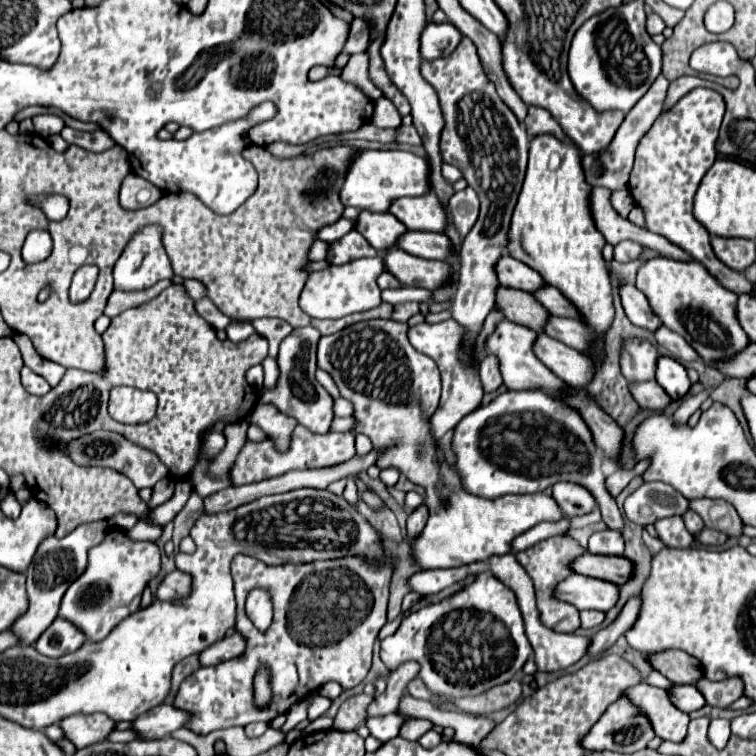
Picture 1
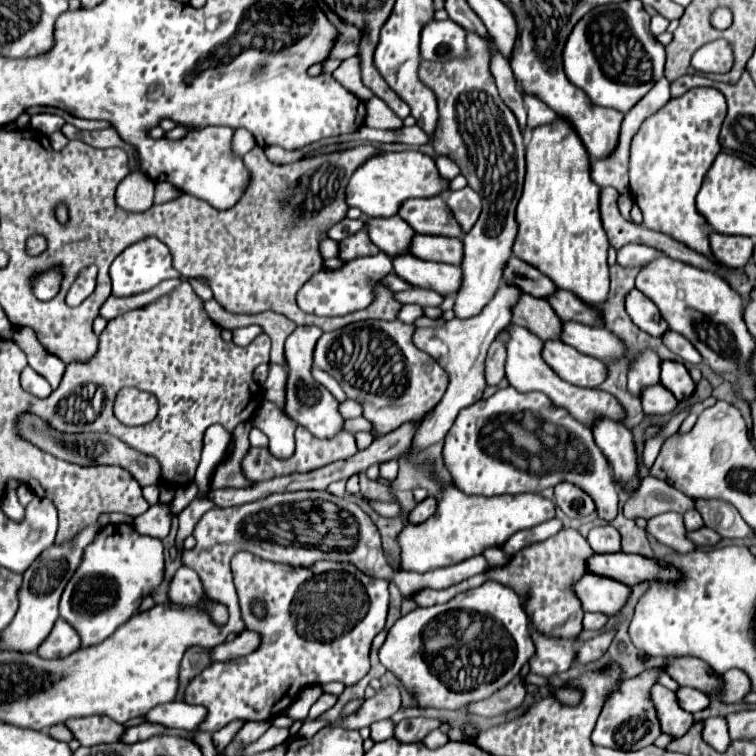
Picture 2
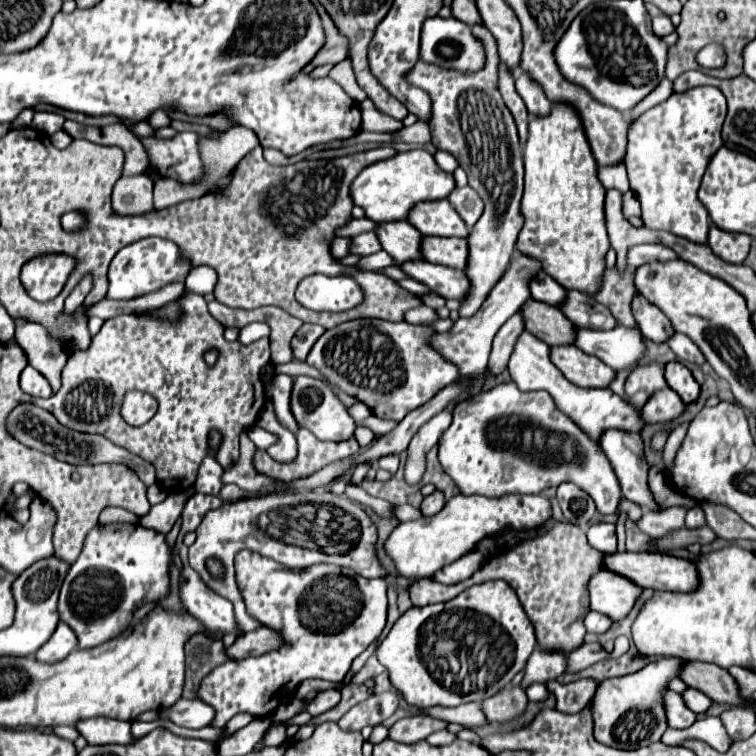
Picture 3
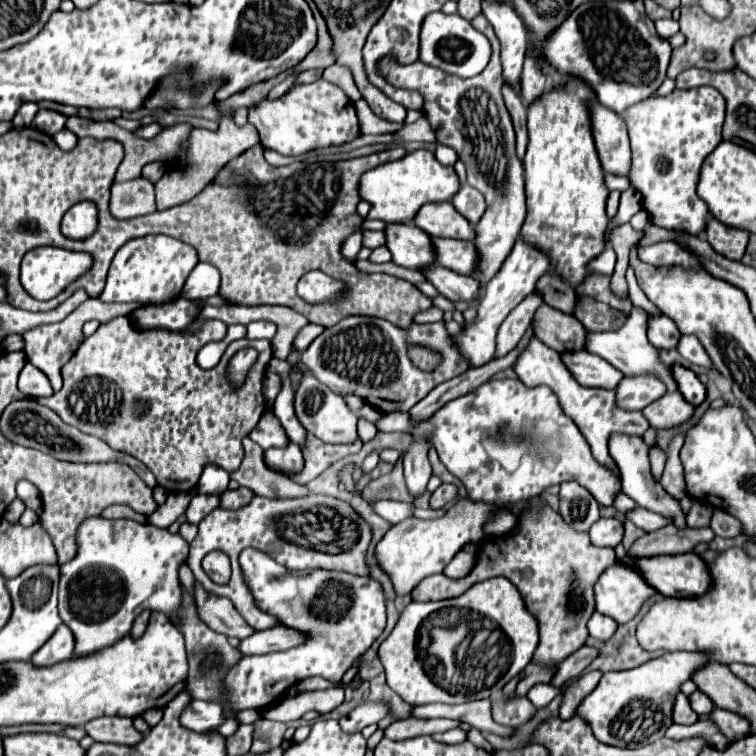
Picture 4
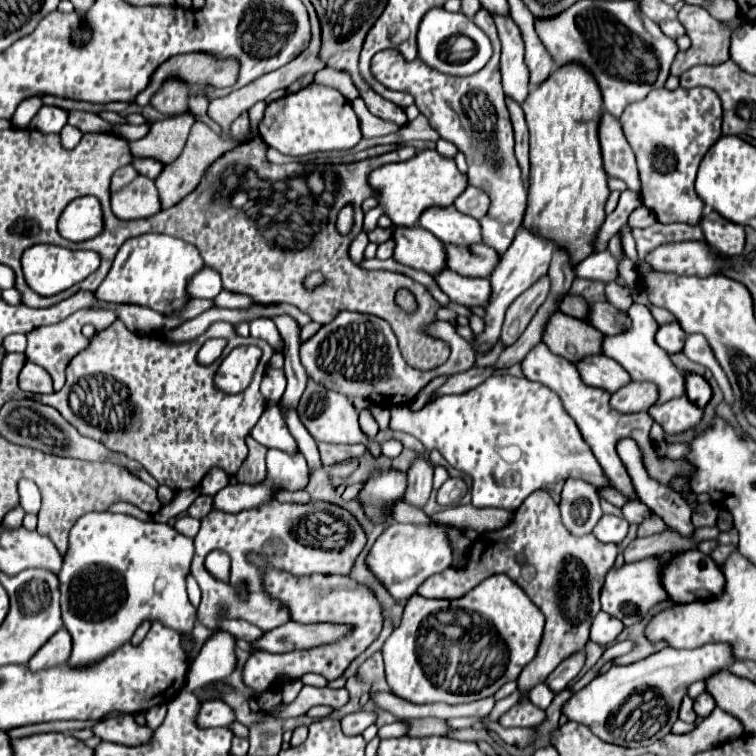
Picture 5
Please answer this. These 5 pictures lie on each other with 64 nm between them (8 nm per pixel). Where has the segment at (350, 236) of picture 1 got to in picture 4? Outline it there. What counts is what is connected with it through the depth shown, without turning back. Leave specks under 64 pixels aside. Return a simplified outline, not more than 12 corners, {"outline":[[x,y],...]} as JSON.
{"outline":[[364,230],[364,246],[384,244],[384,230]]}

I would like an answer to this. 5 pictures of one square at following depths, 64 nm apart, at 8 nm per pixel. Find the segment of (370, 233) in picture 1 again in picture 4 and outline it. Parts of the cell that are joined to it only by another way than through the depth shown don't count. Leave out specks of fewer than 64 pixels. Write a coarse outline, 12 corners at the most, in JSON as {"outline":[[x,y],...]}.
{"outline":[[408,224],[386,226],[392,262],[436,264],[432,236]]}

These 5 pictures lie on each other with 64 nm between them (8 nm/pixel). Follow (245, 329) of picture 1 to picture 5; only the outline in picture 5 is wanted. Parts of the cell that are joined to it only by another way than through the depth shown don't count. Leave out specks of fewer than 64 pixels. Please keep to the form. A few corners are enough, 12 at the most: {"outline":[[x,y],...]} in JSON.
{"outline":[[270,318],[252,320],[250,336],[266,340],[276,352],[284,348]]}

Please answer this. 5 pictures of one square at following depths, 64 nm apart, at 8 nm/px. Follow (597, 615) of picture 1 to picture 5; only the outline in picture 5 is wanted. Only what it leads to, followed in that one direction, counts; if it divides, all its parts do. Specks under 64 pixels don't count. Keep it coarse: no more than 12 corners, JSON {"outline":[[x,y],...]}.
{"outline":[[600,612],[594,618],[590,640],[612,644],[624,624]]}

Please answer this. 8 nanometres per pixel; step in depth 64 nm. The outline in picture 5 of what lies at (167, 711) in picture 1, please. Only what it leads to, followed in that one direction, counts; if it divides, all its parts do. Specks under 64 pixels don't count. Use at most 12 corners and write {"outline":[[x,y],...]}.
{"outline":[[222,700],[202,702],[202,728],[228,726],[236,720],[234,708]]}

